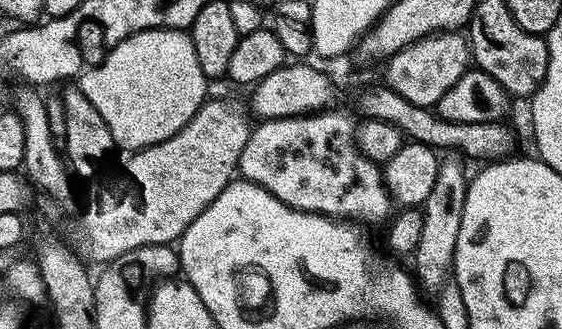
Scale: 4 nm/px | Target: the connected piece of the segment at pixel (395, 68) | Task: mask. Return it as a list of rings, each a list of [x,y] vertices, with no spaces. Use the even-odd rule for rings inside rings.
[[[458,32],[429,34],[427,38],[405,46],[400,52],[393,54],[385,65],[385,85],[412,104],[427,108],[437,107],[440,96],[444,96],[444,92],[448,92],[466,74],[472,62],[470,43],[460,35]]]

